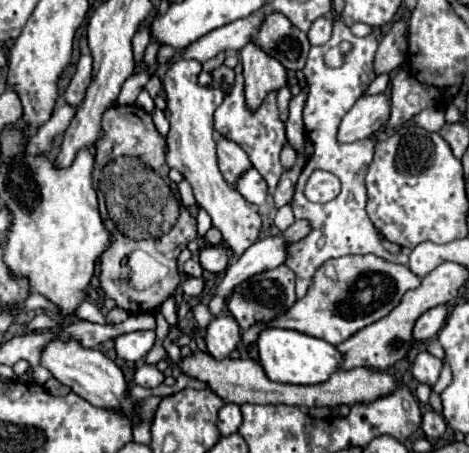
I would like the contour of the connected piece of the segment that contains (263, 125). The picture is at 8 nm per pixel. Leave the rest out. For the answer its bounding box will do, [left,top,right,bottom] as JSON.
[215,74,285,194]

